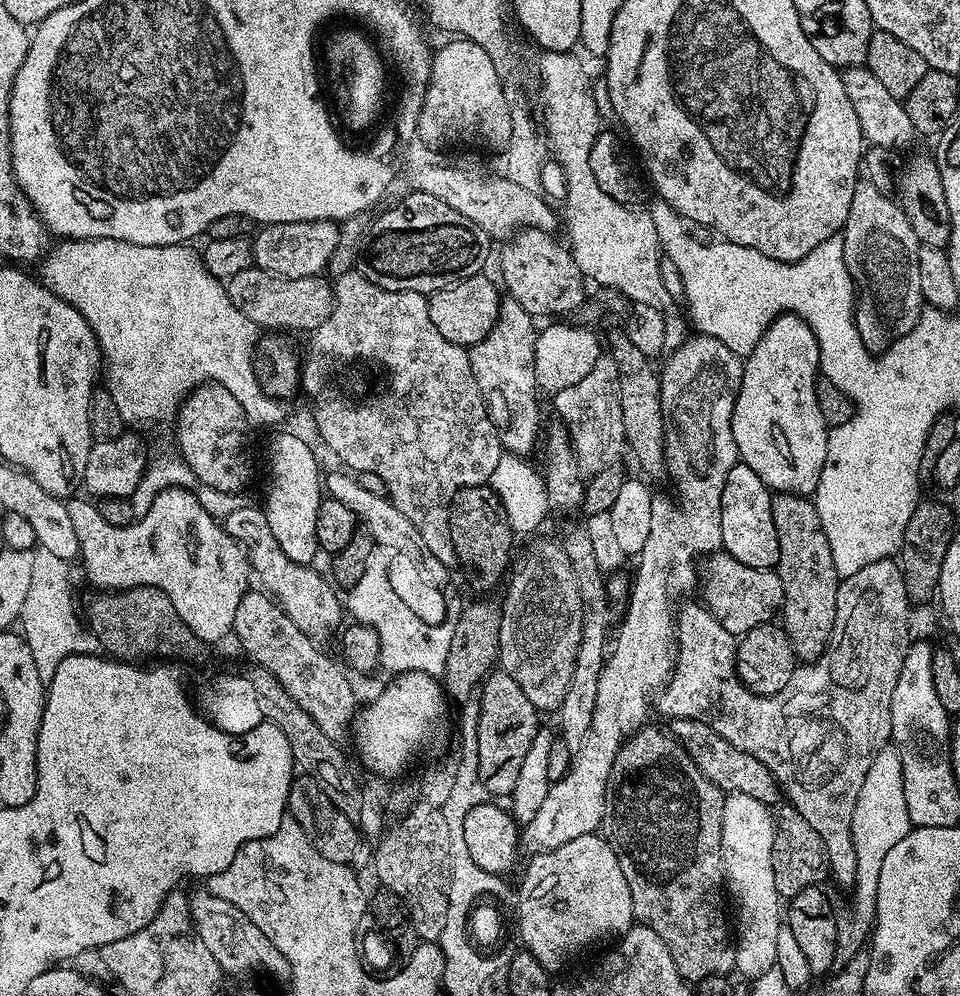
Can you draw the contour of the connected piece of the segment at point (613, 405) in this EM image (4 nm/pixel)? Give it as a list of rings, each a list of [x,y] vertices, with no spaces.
[[[601,355],[600,360],[594,362],[594,370],[590,370],[582,382],[574,382],[574,386],[566,386],[566,390],[555,393],[554,400],[556,412],[564,419],[563,427],[572,440],[581,473],[595,474],[606,470],[606,466],[617,463],[620,455],[625,455],[622,402],[618,398],[618,366],[611,355]]]

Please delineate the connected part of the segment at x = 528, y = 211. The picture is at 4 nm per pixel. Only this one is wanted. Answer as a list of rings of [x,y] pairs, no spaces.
[[[444,168],[441,172],[416,172],[412,176],[415,191],[434,194],[442,198],[446,206],[454,206],[458,214],[470,218],[493,241],[511,238],[522,228],[537,228],[543,232],[555,233],[558,212],[551,208],[539,195],[539,191],[518,186],[518,182],[509,180],[507,175],[479,176],[476,172],[467,172],[464,168]]]

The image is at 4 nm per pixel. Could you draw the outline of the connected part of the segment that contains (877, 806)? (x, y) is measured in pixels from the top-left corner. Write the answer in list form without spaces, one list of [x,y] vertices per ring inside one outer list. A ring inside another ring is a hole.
[[[885,746],[882,750],[878,750],[878,754],[874,754],[874,762],[870,762],[870,770],[866,770],[858,802],[854,802],[852,841],[854,858],[857,859],[856,881],[850,885],[852,909],[849,910],[848,917],[845,920],[843,917],[836,925],[837,965],[846,966],[854,957],[865,951],[876,923],[878,873],[882,870],[882,862],[886,854],[890,854],[890,849],[897,842],[902,842],[902,838],[906,838],[906,834],[912,829],[910,810],[906,810],[902,758],[898,758],[896,748]]]

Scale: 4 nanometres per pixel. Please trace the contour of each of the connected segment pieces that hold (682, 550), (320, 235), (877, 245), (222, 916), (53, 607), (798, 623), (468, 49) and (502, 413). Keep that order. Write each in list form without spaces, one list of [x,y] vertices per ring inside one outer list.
[[[703,334],[689,335],[678,347],[671,349],[668,361],[664,364],[664,369],[659,369],[658,375],[660,378],[660,397],[662,398],[662,418],[664,419],[664,459],[666,461],[666,476],[672,484],[676,487],[676,504],[668,496],[660,496],[660,494],[653,495],[652,509],[650,510],[650,535],[646,538],[646,546],[642,546],[642,550],[638,554],[640,560],[636,564],[636,581],[631,581],[630,593],[627,595],[628,610],[624,614],[624,622],[620,626],[620,633],[615,633],[614,644],[616,640],[616,649],[611,649],[610,655],[605,659],[604,668],[600,671],[598,678],[598,699],[594,701],[594,718],[590,722],[590,734],[586,734],[586,742],[582,742],[582,750],[578,750],[572,757],[572,765],[568,767],[568,772],[558,781],[555,781],[549,787],[546,799],[542,802],[542,807],[538,809],[538,814],[534,814],[534,818],[530,818],[530,822],[523,825],[522,840],[525,845],[536,848],[532,850],[547,850],[549,848],[557,848],[566,842],[574,842],[574,838],[582,838],[583,836],[593,835],[604,823],[604,811],[606,810],[606,802],[608,801],[608,779],[614,770],[614,758],[618,758],[618,750],[624,745],[626,737],[639,728],[645,727],[648,716],[648,704],[650,708],[650,697],[657,690],[663,689],[668,680],[672,676],[672,670],[676,666],[676,617],[677,613],[672,612],[672,603],[675,602],[679,596],[688,596],[692,591],[697,591],[698,588],[698,560],[696,564],[696,556],[699,558],[707,557],[709,554],[721,551],[722,548],[722,526],[720,525],[720,515],[722,514],[722,490],[726,486],[726,474],[730,474],[730,470],[738,462],[736,455],[736,443],[734,442],[734,430],[732,429],[732,415],[734,414],[734,402],[736,395],[740,389],[742,382],[742,374],[744,373],[744,360],[734,354],[732,350],[727,348],[722,342],[718,342],[716,338],[710,338]]]
[[[330,220],[286,222],[266,224],[259,231],[255,233],[252,240],[252,258],[255,267],[280,276],[284,280],[293,280],[318,276],[327,269],[331,256],[335,254],[338,246],[340,224]]]
[[[857,190],[850,202],[850,214],[842,229],[844,261],[858,293],[854,304],[856,329],[869,352],[879,354],[918,322],[925,307],[918,282],[918,254],[921,242],[910,230],[899,203],[873,190]]]
[[[207,890],[193,891],[190,899],[192,921],[196,924],[198,938],[202,938],[210,954],[214,954],[214,962],[218,962],[221,973],[248,976],[251,972],[264,971],[276,980],[289,979],[288,963],[278,946],[274,946],[274,942],[270,942],[270,938],[266,938],[266,934],[262,934],[262,930],[258,930],[258,926],[254,926],[254,922],[250,922],[250,918],[246,918],[238,906],[234,906],[234,902],[226,902]]]
[[[38,546],[32,552],[30,590],[26,592],[18,626],[46,686],[53,680],[61,662],[70,656],[85,655],[88,650],[84,644],[90,633],[81,619],[79,622],[74,610],[70,568],[69,561],[56,557],[46,547]]]
[[[777,492],[772,498],[772,513],[780,547],[780,557],[774,570],[780,576],[784,595],[782,627],[796,651],[797,661],[811,662],[819,658],[832,637],[842,577],[838,570],[834,570],[826,530],[822,530],[818,510],[809,497],[793,492]]]
[[[452,38],[445,48],[436,48],[432,77],[420,111],[419,139],[432,148],[447,144],[473,144],[476,148],[507,149],[512,119],[504,97],[504,81],[490,54],[473,40]]]
[[[504,298],[500,302],[500,316],[490,334],[486,334],[482,342],[471,345],[468,352],[478,390],[482,390],[484,405],[500,436],[503,451],[514,456],[527,457],[536,439],[542,436],[534,370],[537,335],[538,324],[533,316],[522,310],[516,300]]]

